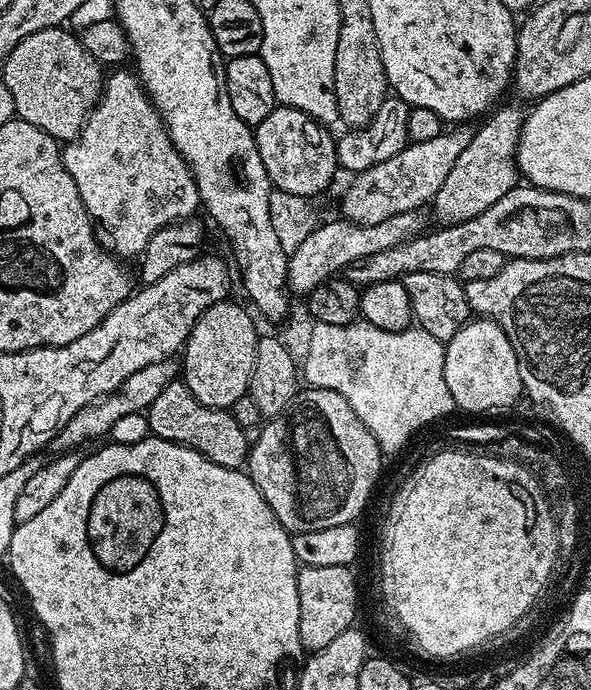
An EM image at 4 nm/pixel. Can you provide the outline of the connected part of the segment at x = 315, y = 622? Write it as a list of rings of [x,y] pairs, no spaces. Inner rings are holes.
[[[310,566],[301,567],[298,578],[298,634],[300,643],[309,653],[322,650],[322,646],[334,642],[338,634],[353,627],[356,621],[356,592],[358,576],[351,567]]]

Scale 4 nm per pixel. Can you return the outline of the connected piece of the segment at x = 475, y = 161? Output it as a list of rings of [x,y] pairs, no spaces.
[[[499,108],[483,121],[485,124],[481,128],[477,127],[473,131],[470,146],[458,154],[454,170],[446,174],[446,182],[442,182],[435,200],[431,201],[430,209],[436,215],[437,225],[466,222],[482,214],[482,210],[494,206],[502,194],[510,194],[510,190],[517,187],[516,144],[520,141],[525,113],[516,108]]]

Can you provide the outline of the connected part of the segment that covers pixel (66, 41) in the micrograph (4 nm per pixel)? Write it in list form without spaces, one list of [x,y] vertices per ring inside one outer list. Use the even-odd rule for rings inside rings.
[[[61,26],[50,30],[38,30],[38,34],[30,34],[14,46],[14,50],[2,61],[2,79],[6,82],[6,90],[10,90],[10,98],[14,98],[14,110],[19,119],[30,122],[30,126],[38,126],[46,134],[53,136],[58,142],[75,140],[82,130],[84,119],[92,111],[92,107],[100,100],[106,79],[105,69],[86,50],[79,35],[74,31],[67,32]]]

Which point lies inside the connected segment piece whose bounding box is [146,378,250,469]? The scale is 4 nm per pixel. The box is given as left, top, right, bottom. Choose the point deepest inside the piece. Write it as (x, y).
(176, 416)

